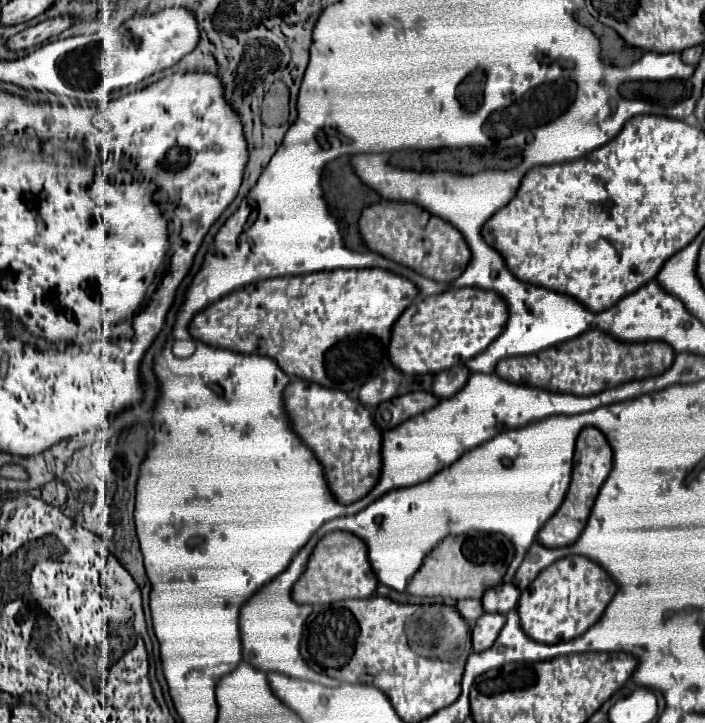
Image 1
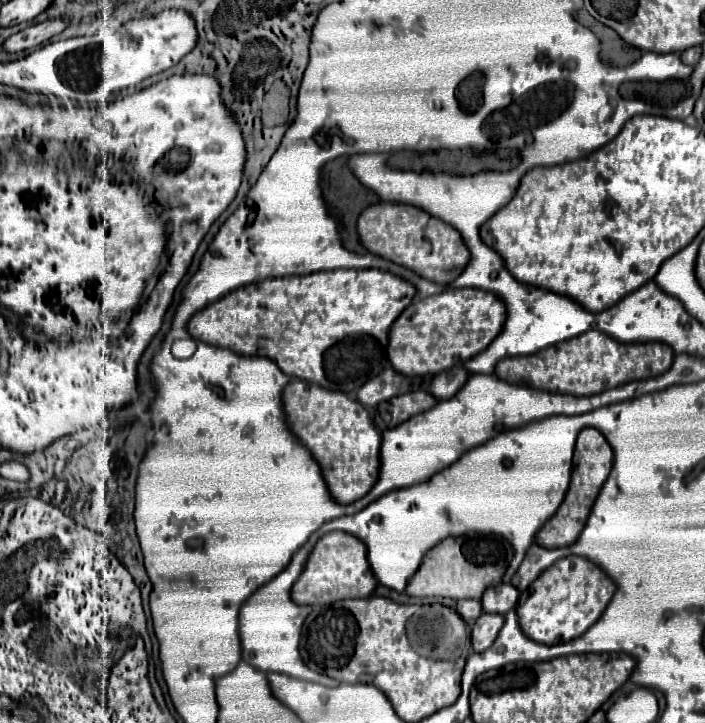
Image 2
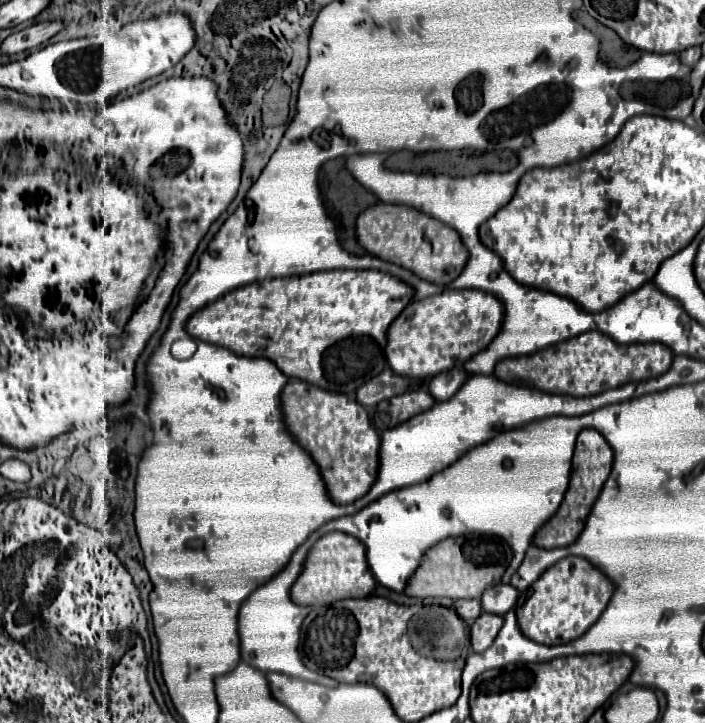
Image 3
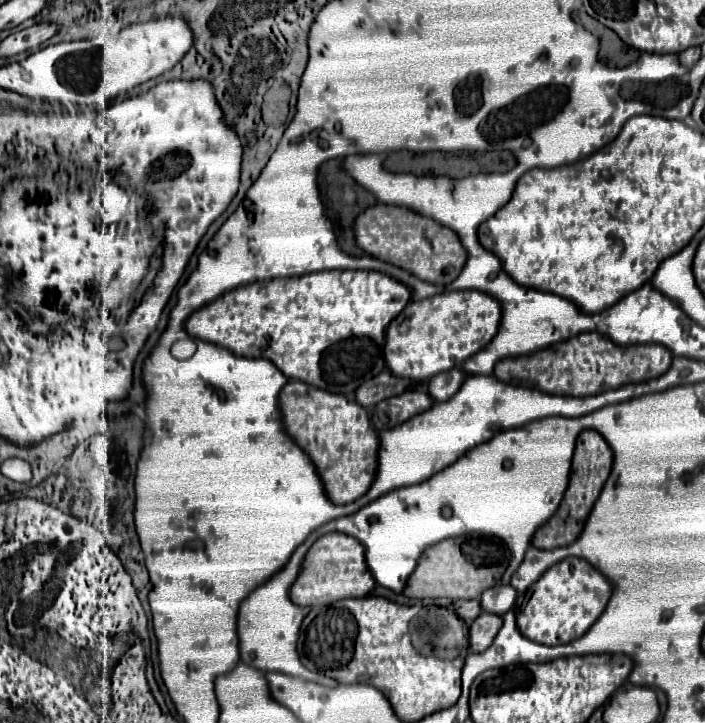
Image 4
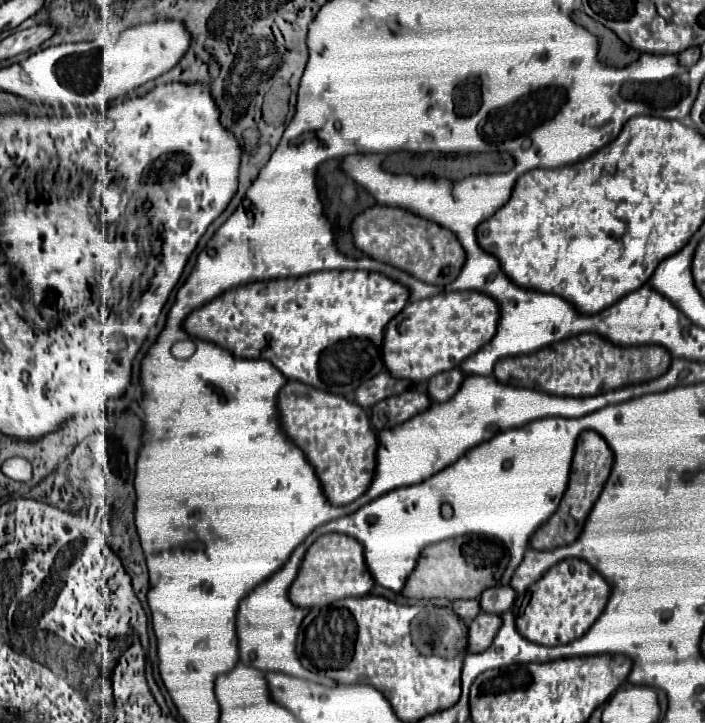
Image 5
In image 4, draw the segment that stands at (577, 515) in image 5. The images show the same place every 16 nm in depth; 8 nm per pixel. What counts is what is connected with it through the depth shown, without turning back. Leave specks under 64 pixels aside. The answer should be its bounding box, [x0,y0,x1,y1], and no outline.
[532,430,614,550]

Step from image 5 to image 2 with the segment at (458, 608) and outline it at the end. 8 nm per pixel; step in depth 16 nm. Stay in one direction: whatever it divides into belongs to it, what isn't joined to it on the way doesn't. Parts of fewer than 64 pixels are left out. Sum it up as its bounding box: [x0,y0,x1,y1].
[456,600,482,624]

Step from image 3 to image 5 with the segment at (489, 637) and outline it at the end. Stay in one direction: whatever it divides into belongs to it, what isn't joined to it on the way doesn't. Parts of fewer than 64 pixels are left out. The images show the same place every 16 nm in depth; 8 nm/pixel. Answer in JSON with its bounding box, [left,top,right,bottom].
[468,612,500,652]

